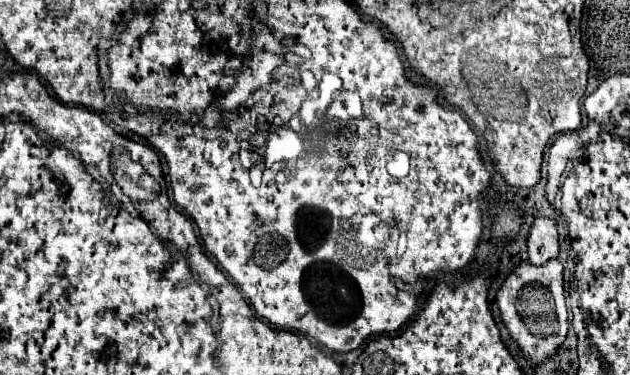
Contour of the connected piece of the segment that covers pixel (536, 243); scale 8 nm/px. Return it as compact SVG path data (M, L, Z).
M534 218L528 236L528 256L532 264L544 264L558 256L558 230L554 218Z

